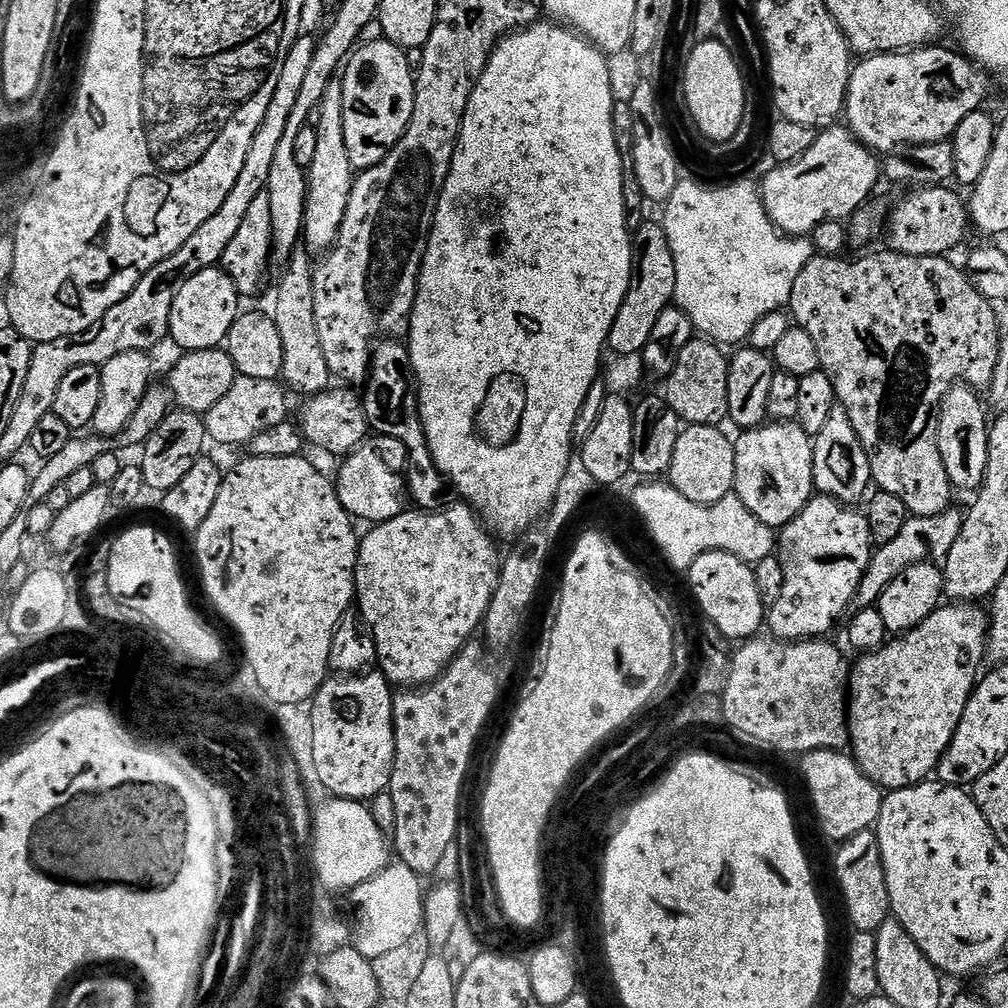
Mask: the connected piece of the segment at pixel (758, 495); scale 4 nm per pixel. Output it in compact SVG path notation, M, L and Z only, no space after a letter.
M765 422L758 428L741 431L735 440L740 443L740 468L734 468L734 472L740 472L740 492L735 495L735 499L744 503L746 509L750 510L755 517L760 518L762 522L768 523L777 530L783 529L784 525L791 522L814 496L813 441L805 435L802 428L788 422Z

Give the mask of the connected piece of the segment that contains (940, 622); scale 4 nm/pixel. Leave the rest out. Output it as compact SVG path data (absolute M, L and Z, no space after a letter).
M948 602L943 606L937 607L935 612L930 613L928 617L913 628L911 632L905 632L891 644L885 643L882 647L861 655L858 664L854 668L854 682L858 686L858 694L865 698L860 704L852 704L849 707L849 730L850 738L856 738L856 752L860 752L860 760L864 760L864 768L868 768L868 772L872 772L872 776L876 776L876 780L880 780L880 789L885 784L897 784L899 788L910 788L913 784L919 784L927 781L931 772L937 771L938 765L943 760L948 747L951 745L952 736L955 734L956 728L959 726L959 720L964 714L964 710L968 704L968 699L973 695L974 687L978 682L978 673L976 670L980 666L980 658L986 654L986 637L989 630L989 617L984 616L984 612L980 608L975 608L976 604L972 602Z

